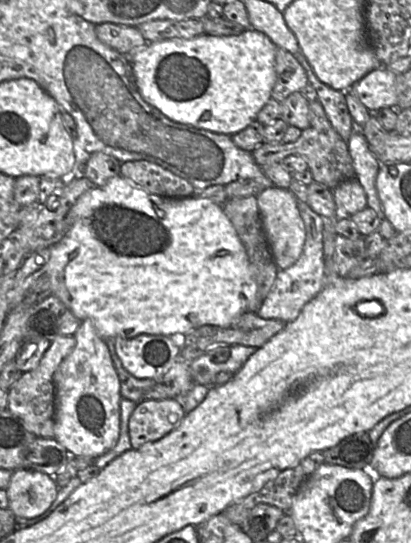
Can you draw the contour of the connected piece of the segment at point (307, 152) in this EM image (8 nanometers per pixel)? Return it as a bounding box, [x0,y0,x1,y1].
[252,100,355,190]

